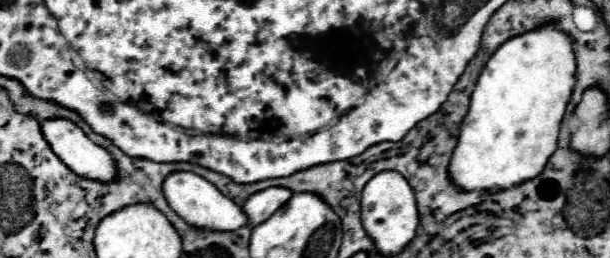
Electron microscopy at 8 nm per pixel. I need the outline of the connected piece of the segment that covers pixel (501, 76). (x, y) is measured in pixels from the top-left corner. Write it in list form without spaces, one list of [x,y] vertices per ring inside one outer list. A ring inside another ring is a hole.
[[[544,23],[532,31],[526,31],[524,35],[516,35],[512,39],[508,39],[506,43],[502,43],[496,53],[490,57],[490,61],[486,63],[486,67],[482,69],[478,81],[476,81],[476,89],[472,93],[472,99],[470,99],[470,111],[468,115],[464,117],[462,125],[460,125],[460,137],[458,137],[458,145],[454,149],[454,155],[452,155],[452,161],[450,161],[450,177],[456,181],[456,185],[460,185],[462,189],[466,191],[472,191],[472,189],[484,189],[484,191],[502,191],[502,189],[508,189],[508,187],[514,187],[518,183],[524,183],[528,179],[534,179],[542,173],[544,165],[548,163],[550,155],[556,151],[558,147],[558,135],[560,135],[560,123],[562,123],[562,117],[564,117],[564,111],[566,111],[566,105],[568,105],[568,99],[572,95],[572,87],[576,85],[576,51],[578,51],[578,43],[568,35],[564,33],[556,23]]]

